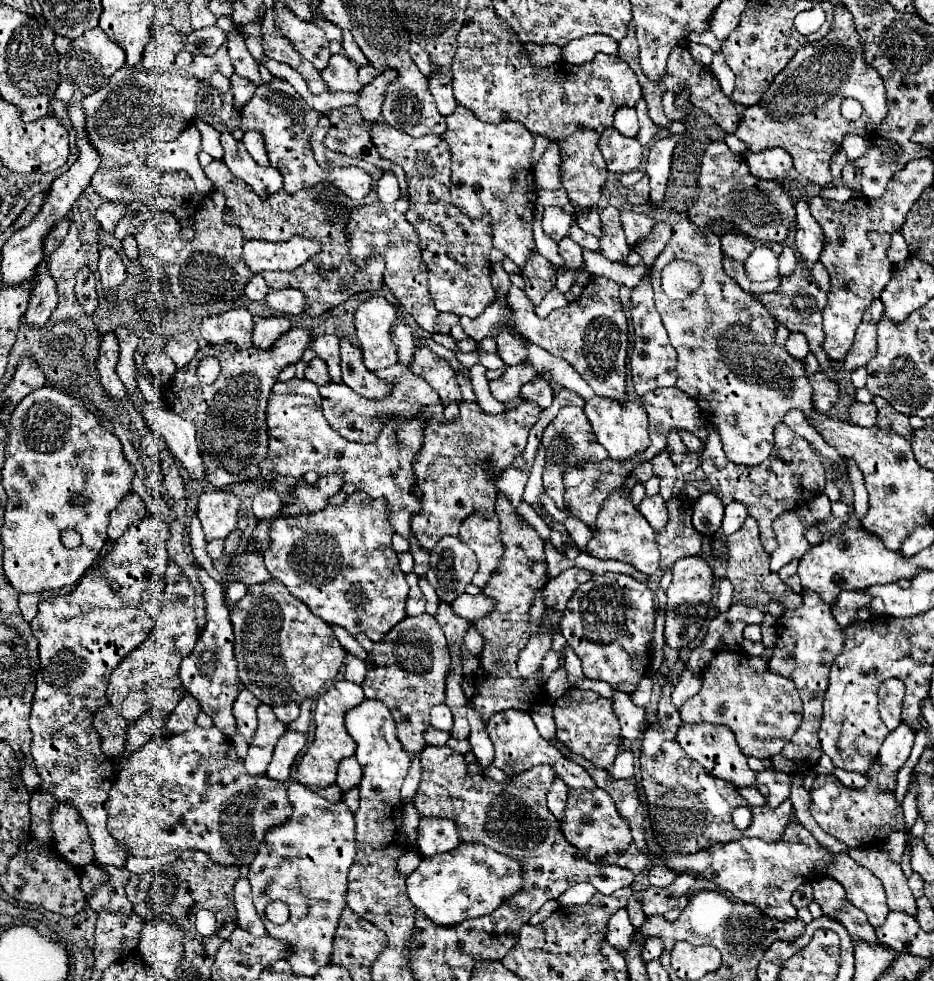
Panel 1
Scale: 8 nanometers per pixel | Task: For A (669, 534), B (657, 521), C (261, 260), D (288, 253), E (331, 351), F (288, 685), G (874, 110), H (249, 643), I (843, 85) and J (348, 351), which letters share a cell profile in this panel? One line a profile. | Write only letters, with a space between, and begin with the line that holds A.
A
B
C D
E
F H
G I
J

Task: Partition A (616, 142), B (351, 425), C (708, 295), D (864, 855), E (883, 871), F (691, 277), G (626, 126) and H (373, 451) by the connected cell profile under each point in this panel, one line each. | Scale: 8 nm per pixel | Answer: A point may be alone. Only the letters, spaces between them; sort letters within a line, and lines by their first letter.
A
B
C
D E
F
G
H

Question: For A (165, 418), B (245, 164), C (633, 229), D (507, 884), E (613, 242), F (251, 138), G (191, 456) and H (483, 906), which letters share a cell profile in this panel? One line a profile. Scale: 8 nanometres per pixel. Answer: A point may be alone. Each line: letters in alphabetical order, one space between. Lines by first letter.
A G
B
C
D H
E
F

